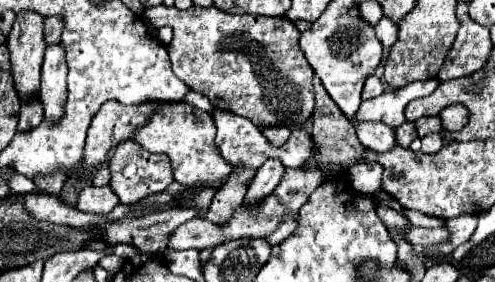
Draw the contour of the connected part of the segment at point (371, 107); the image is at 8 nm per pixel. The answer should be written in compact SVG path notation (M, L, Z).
M438 79L414 81L414 83L408 83L406 87L396 89L396 91L386 91L380 97L366 99L360 103L360 109L356 111L354 121L356 123L380 121L388 127L398 127L406 121L406 117L404 117L406 105L416 97L430 95L438 85L440 85Z

